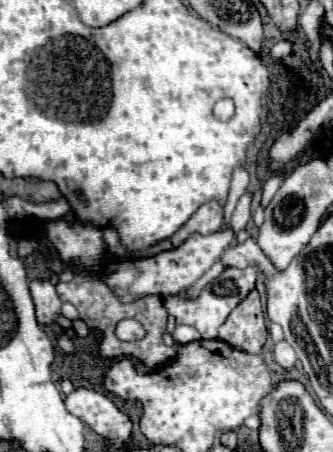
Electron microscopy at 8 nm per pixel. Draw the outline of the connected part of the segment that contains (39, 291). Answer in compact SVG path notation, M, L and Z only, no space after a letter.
M34 279L30 283L30 293L36 305L36 319L40 325L50 325L60 315L62 301L48 279Z

